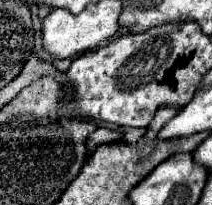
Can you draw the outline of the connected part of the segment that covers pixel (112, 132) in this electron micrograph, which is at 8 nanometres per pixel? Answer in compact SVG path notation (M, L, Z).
M97 128L89 138L87 138L87 148L89 152L93 152L97 146L101 144L111 144L111 142L117 142L125 136L125 128Z

